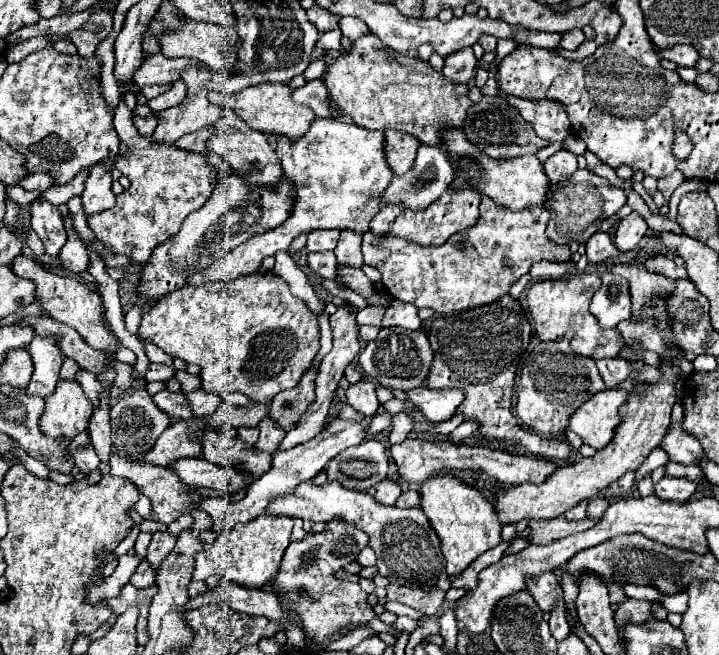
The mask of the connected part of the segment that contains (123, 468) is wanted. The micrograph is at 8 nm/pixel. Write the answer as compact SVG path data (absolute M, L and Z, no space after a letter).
M119 454L110 456L110 472L112 476L122 477L130 480L144 496L148 496L152 500L152 522L162 522L162 524L170 524L174 522L184 510L192 510L196 506L196 502L200 500L198 494L190 492L190 486L184 486L178 482L178 478L172 474L172 470L150 464L150 462L138 462L138 460L130 460Z

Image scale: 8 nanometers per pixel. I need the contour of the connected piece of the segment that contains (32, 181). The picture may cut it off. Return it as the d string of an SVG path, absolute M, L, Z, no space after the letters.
M28 174L28 178L24 178L24 182L20 182L20 186L26 188L26 190L44 192L44 190L56 186L56 182L54 182L54 178L50 174Z

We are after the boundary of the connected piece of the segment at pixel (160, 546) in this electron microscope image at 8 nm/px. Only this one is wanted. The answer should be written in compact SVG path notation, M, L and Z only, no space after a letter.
M154 532L152 534L152 542L148 546L146 560L150 562L150 566L154 570L158 570L162 560L174 550L174 544L176 544L176 538L172 534L168 534L168 532Z

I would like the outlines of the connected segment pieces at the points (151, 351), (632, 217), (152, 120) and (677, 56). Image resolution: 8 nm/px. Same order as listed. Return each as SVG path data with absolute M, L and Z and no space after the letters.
M144 342L144 346L146 346L146 350L148 350L148 356L152 358L152 362L160 362L160 364L173 364L172 356L168 356L166 352L162 352L160 348L156 348L154 344L150 344L150 342Z
M630 212L618 224L618 230L616 230L616 236L614 236L614 246L620 252L630 252L642 240L646 230L648 230L648 224L644 222L644 218L636 212Z
M150 114L146 118L134 116L134 124L140 130L140 134L144 134L144 136L152 136L154 130L156 130L156 126L158 126L158 122L160 122L160 118L156 114Z
M670 46L670 48L656 48L658 58L660 60L670 60L678 66L688 66L692 68L698 60L700 54L696 54L696 50L692 50L692 46Z

